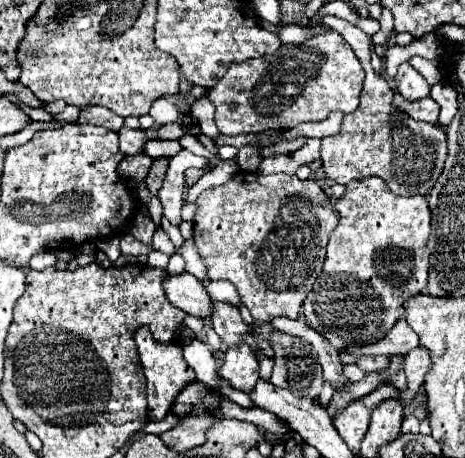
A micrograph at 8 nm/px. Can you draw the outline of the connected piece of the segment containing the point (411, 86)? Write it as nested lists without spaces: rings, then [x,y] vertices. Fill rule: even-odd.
[[[408,62],[396,72],[396,88],[406,100],[418,100],[430,94],[430,84]]]

